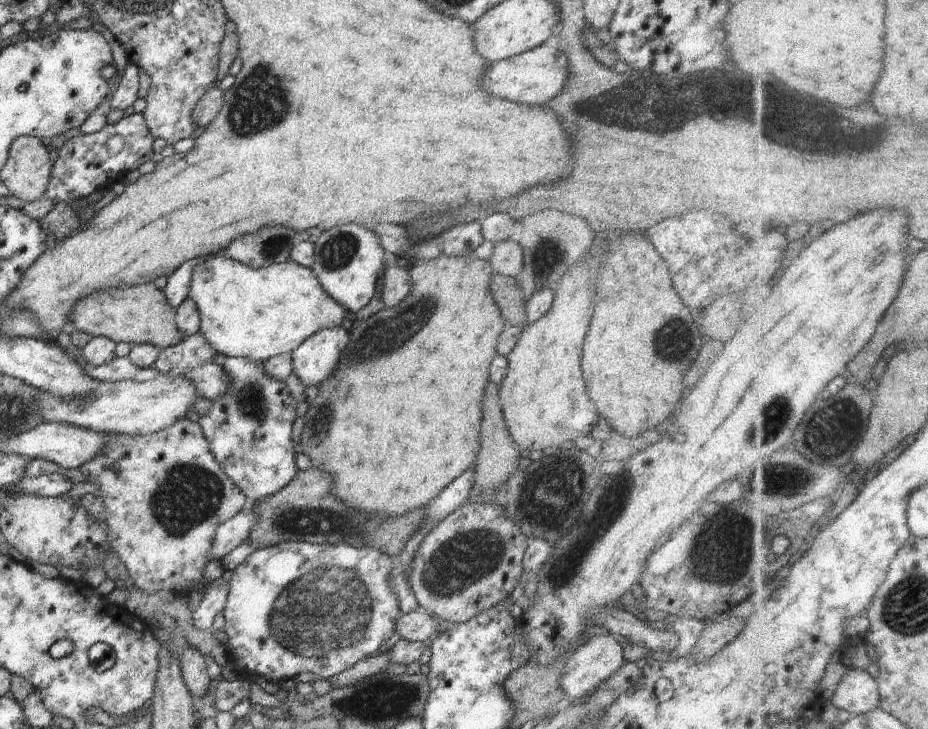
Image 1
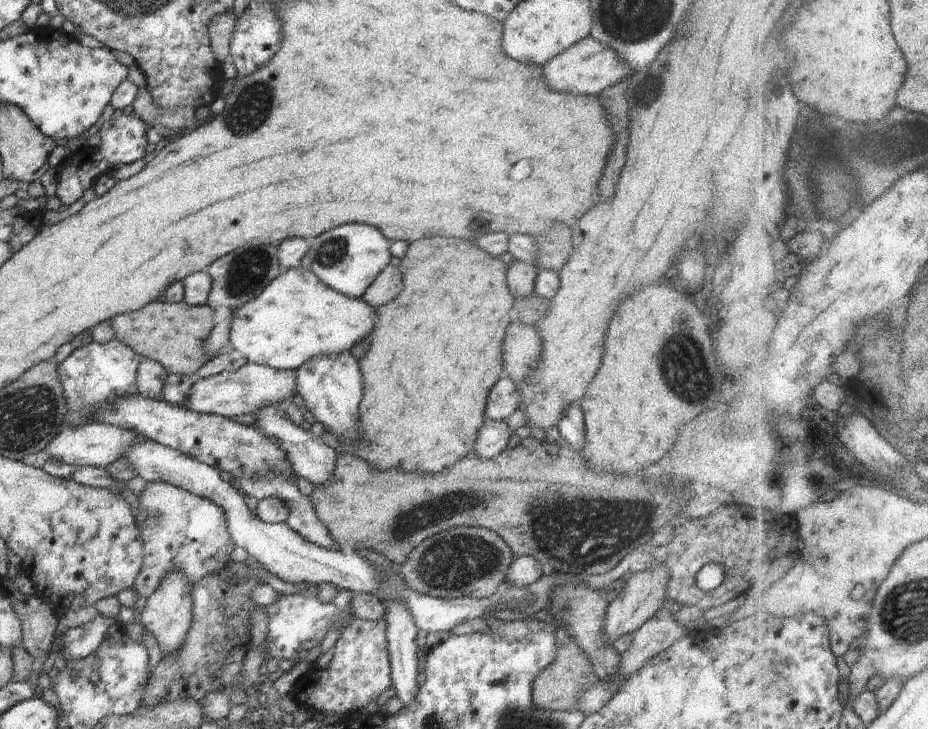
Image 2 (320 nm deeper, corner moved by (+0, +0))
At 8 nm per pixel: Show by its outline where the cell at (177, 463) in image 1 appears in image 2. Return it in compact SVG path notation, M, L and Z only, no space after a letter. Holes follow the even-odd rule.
M146 481L138 503L139 513L134 520L140 532L144 558L133 590L141 597L148 599L160 586L162 578L174 570L182 572L188 582L196 584L231 562L236 547L228 532L226 514L212 500L195 496L168 482Z

